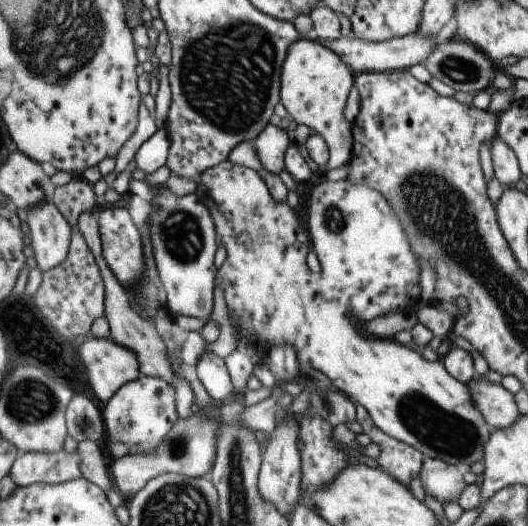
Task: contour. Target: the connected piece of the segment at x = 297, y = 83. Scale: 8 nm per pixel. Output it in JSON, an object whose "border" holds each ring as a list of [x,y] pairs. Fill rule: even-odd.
{"border":[[[308,35],[296,38],[286,50],[279,75],[279,103],[291,119],[314,129],[326,142],[329,158],[325,169],[336,169],[350,157],[350,123],[344,121],[342,109],[352,87],[355,75],[330,48],[323,46]]]}

